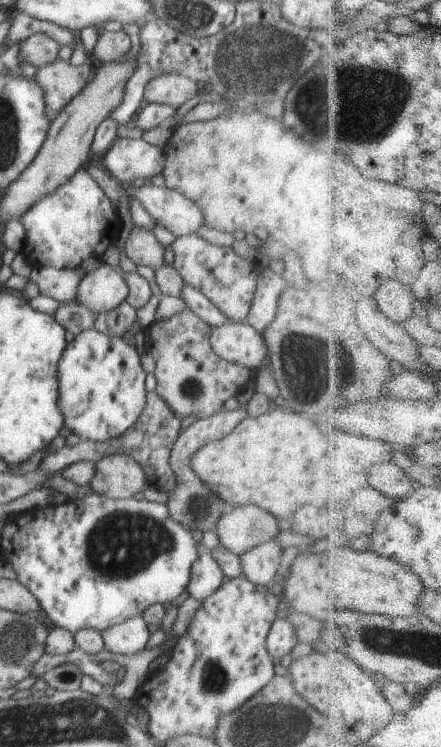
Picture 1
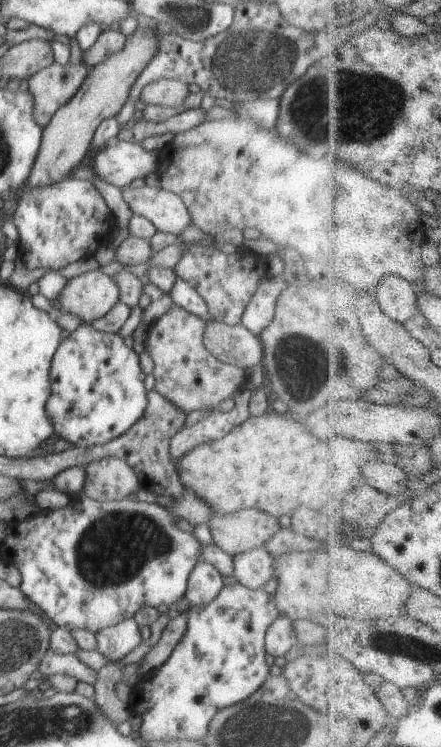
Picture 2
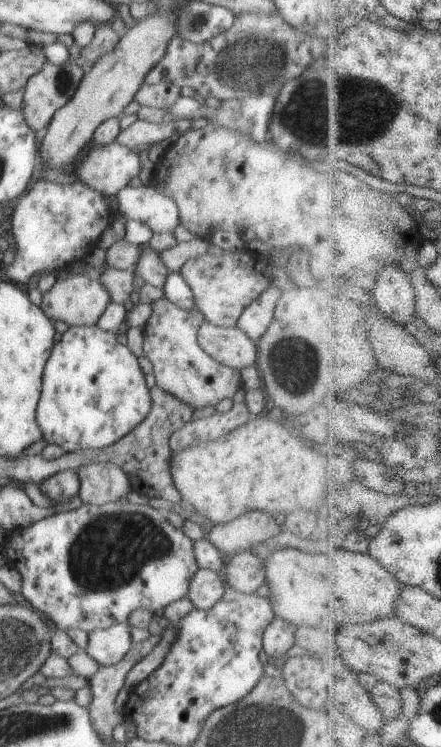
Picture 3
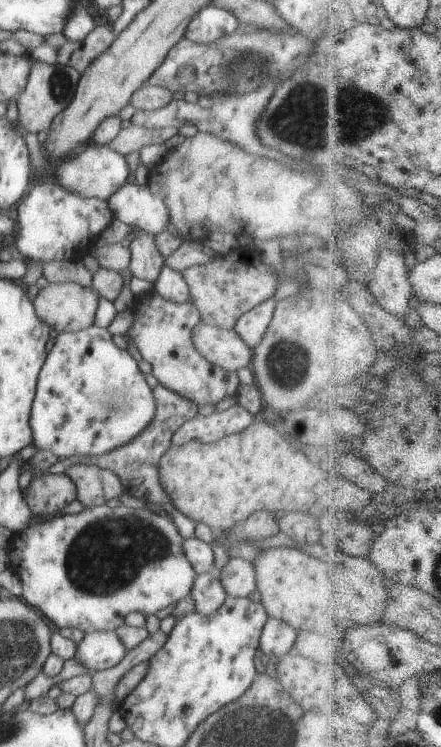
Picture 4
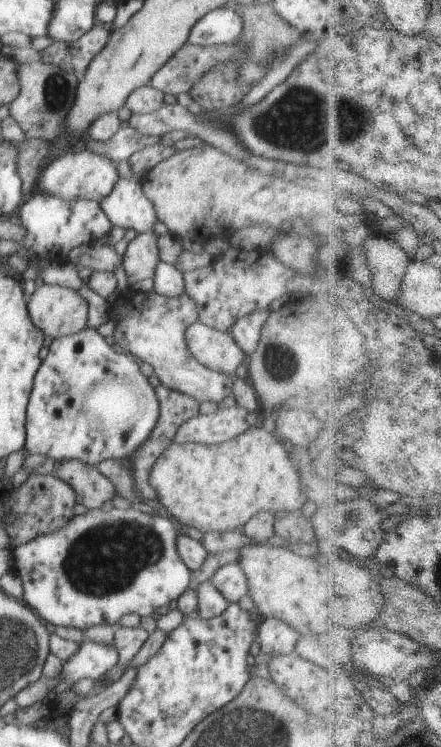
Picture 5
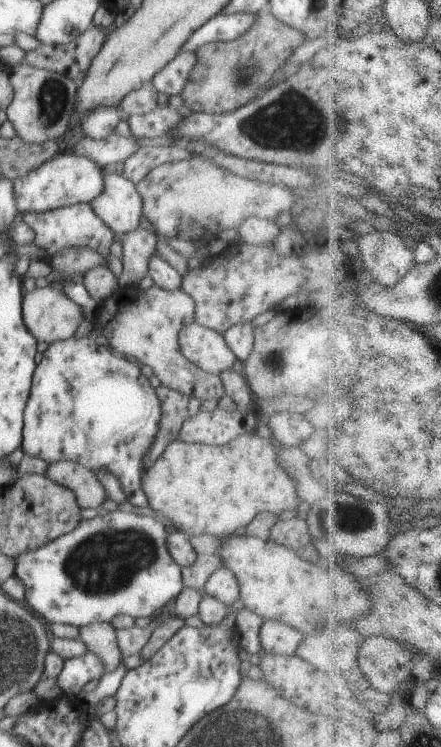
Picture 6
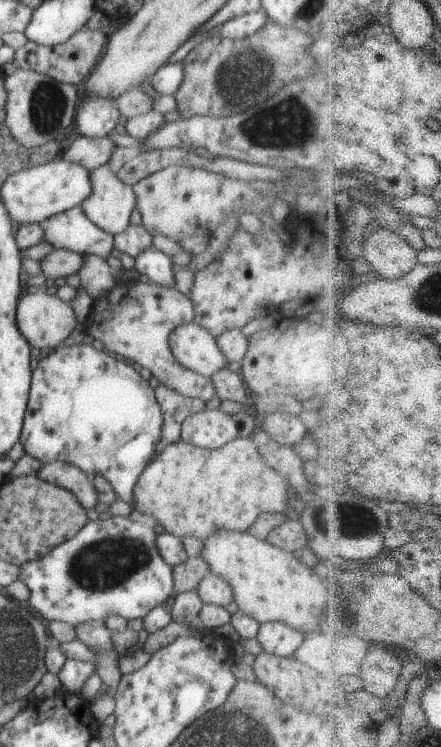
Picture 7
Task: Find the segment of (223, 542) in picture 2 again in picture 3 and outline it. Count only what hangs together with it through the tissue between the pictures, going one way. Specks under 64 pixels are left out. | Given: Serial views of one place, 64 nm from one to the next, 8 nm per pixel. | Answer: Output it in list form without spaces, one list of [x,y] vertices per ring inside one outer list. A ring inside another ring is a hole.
[[[250,512],[233,522],[213,524],[207,539],[219,552],[225,552],[232,557],[280,533],[282,528],[279,520],[264,512]]]

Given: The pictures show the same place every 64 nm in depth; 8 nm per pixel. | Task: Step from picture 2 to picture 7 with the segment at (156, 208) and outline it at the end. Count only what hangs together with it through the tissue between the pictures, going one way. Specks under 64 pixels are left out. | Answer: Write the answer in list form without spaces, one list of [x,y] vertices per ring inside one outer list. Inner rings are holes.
[[[96,165],[89,177],[92,190],[80,204],[82,212],[104,232],[122,232],[137,204],[133,187],[124,184],[108,166]]]

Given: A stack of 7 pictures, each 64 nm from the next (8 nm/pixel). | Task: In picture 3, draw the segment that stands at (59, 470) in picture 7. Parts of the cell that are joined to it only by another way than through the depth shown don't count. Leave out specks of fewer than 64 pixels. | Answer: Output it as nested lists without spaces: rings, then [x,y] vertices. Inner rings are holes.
[[[90,463],[76,470],[83,504],[103,505],[116,502],[136,487],[132,486],[128,473],[114,463]]]

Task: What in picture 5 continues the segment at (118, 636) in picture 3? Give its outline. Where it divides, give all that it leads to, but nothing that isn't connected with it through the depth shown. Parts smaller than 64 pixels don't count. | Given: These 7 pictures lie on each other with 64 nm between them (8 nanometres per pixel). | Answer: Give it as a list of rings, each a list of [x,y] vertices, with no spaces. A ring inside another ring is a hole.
[[[84,640],[78,652],[63,663],[63,672],[59,674],[60,683],[56,690],[59,693],[68,691],[82,678],[100,679],[119,659],[114,645],[103,645]]]

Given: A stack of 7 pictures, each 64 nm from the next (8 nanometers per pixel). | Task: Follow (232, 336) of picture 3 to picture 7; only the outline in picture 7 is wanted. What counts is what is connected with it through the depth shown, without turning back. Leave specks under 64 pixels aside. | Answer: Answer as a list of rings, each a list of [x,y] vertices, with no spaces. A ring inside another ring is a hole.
[[[195,322],[174,328],[169,345],[178,364],[202,377],[211,377],[228,366],[227,359],[217,347],[216,337]]]

